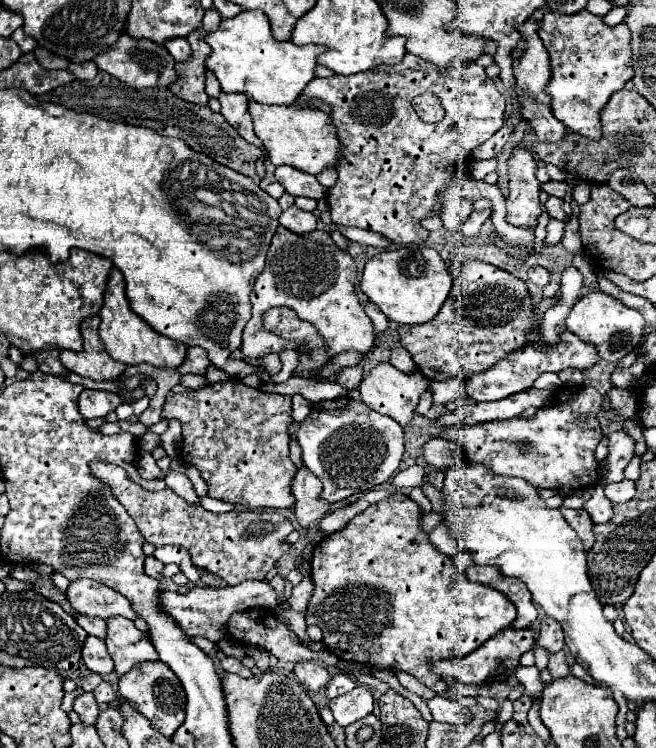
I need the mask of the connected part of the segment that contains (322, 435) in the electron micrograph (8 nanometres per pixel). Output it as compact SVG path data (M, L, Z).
M346 396L312 404L310 414L296 432L296 440L302 446L304 466L324 484L322 498L332 504L388 482L404 452L402 434L400 424L392 418Z

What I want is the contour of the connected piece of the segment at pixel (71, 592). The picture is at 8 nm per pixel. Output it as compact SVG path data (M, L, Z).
M78 578L70 582L66 598L70 600L70 606L76 612L86 616L100 616L104 620L108 616L124 616L130 620L138 618L138 612L132 608L130 600L96 580Z

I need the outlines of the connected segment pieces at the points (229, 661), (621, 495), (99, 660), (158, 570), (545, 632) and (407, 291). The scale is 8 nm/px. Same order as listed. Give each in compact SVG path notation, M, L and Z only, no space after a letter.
M228 656L228 658L224 658L220 664L222 664L222 668L224 668L226 672L238 674L238 676L246 676L246 674L244 674L244 672L246 672L246 668L242 666L242 662L240 662L238 658L232 658L232 656Z
M622 480L622 482L616 482L616 484L606 484L604 486L604 492L606 492L606 498L612 502L612 504L620 504L620 502L626 502L634 496L636 488L634 488L634 482L630 480Z
M88 636L84 650L82 650L82 660L84 660L86 668L96 674L110 674L114 670L114 660L110 658L110 654L106 650L104 640L94 638L94 636Z
M146 556L146 560L144 560L144 568L146 568L146 572L148 572L148 576L150 576L150 578L156 578L156 580L160 580L160 578L162 578L164 564L162 564L162 562L158 562L154 556Z
M546 616L540 624L540 634L538 634L536 646L544 648L548 654L556 654L558 650L564 648L564 632L562 632L560 624L556 624L556 620L552 620L550 616Z
M402 246L396 250L384 250L372 256L362 272L360 290L376 304L388 320L396 324L422 324L436 316L452 288L452 274L440 254L432 248Z

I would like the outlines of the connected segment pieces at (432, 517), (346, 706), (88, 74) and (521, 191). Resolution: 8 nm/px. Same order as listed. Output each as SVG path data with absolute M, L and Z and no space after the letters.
M438 512L424 514L424 516L422 516L422 520L420 520L420 530L422 530L422 532L426 532L426 534L430 534L430 532L438 526L438 522L440 522L440 514L438 514Z
M356 686L348 694L342 694L334 700L330 700L330 710L334 714L336 724L346 728L352 722L362 720L374 710L374 696L366 686Z
M82 62L82 64L70 64L68 70L78 78L78 80L90 80L98 74L98 68L94 62Z
M518 146L508 160L510 168L510 194L506 198L508 214L506 222L522 228L534 228L538 224L540 208L540 182L536 180L536 160L532 152Z

